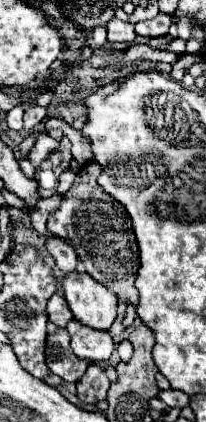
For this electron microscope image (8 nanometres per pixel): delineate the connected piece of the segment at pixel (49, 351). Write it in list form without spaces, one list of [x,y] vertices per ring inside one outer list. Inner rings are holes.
[[[59,328],[51,334],[47,334],[45,362],[47,362],[47,368],[51,370],[51,374],[57,374],[65,382],[77,382],[89,366],[89,362],[75,358],[75,354],[71,352],[69,334],[65,328]]]

